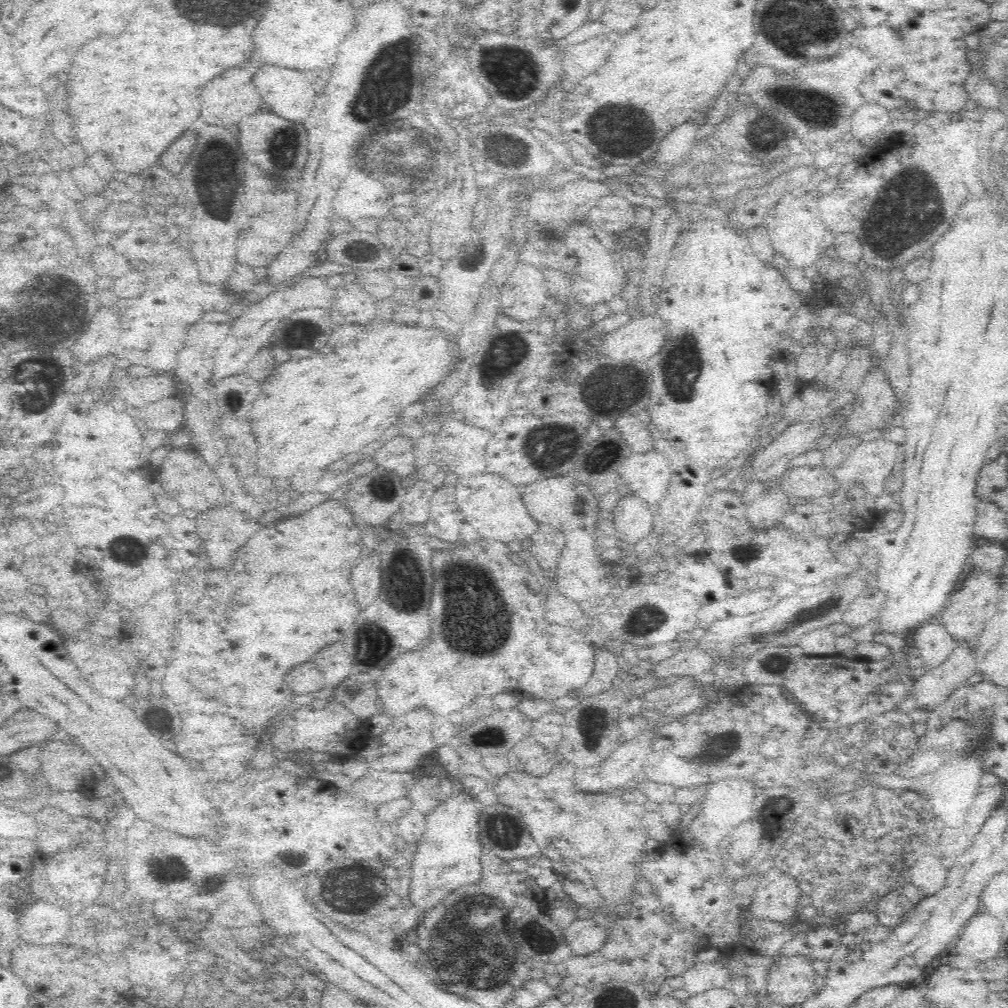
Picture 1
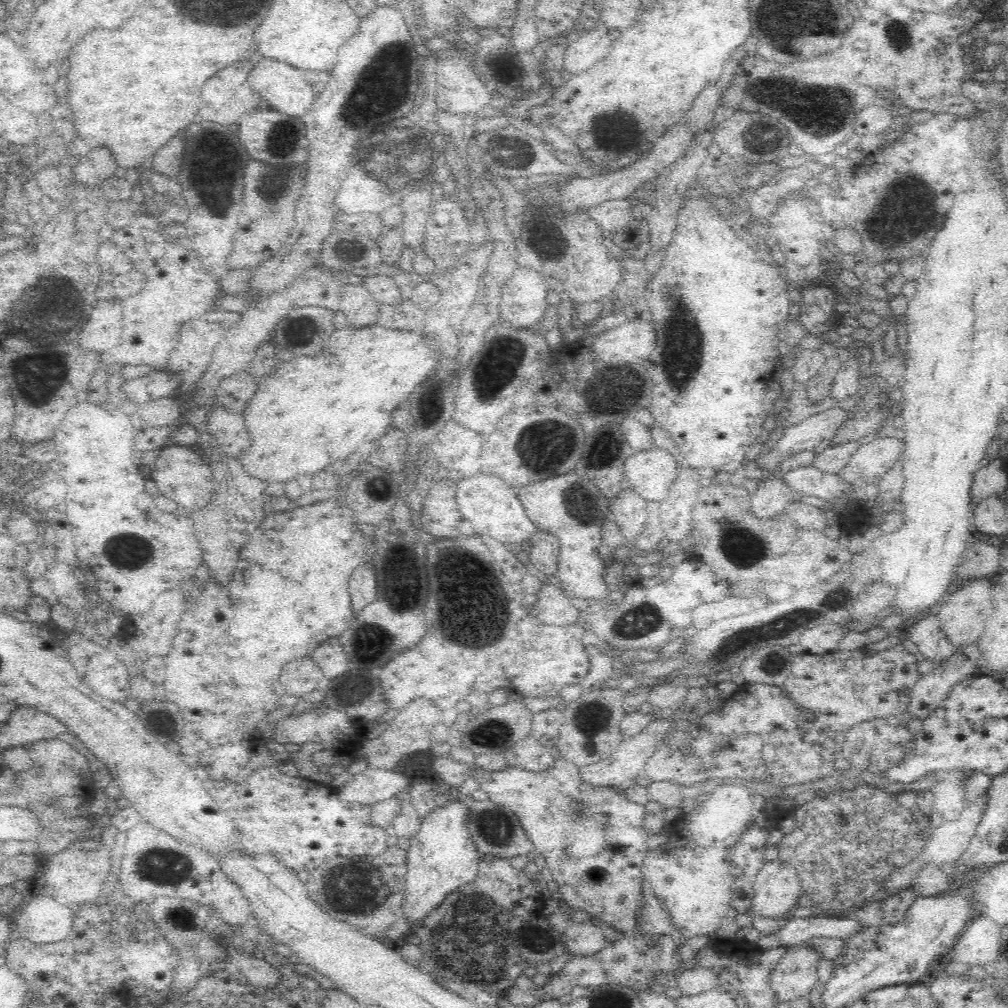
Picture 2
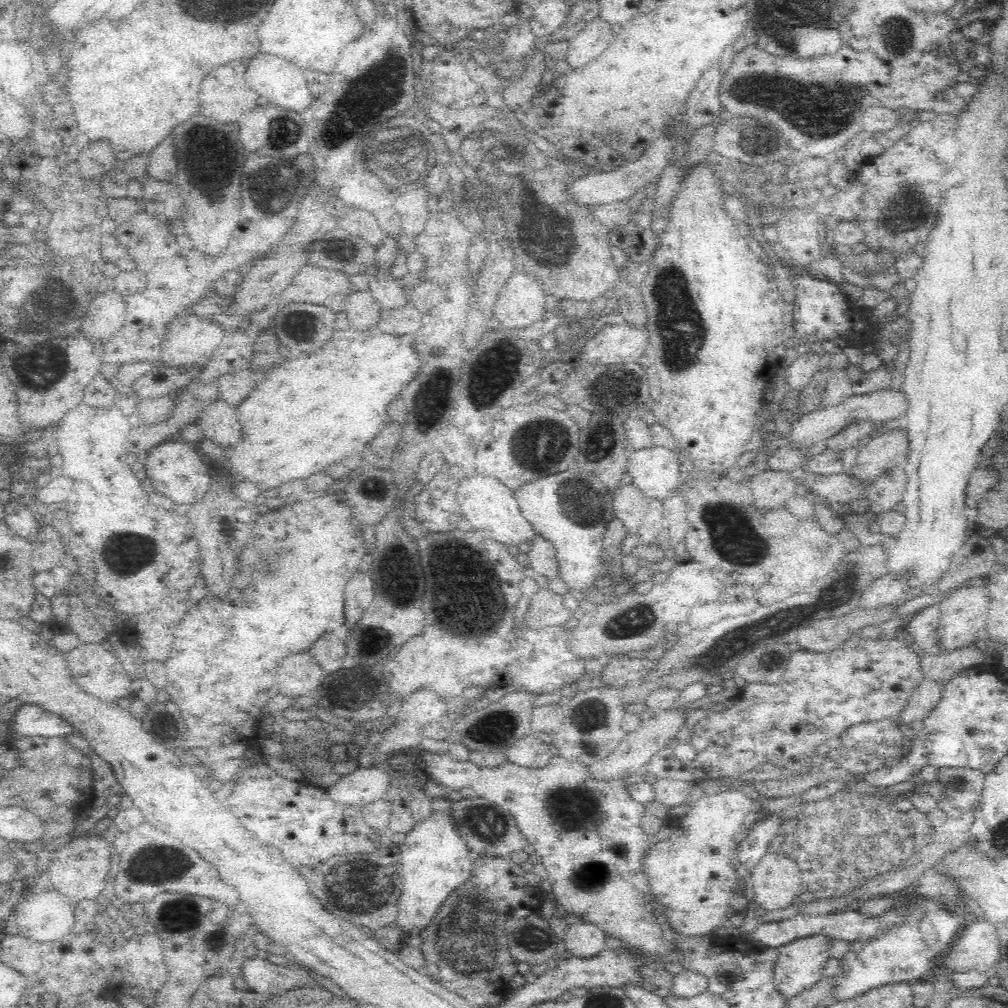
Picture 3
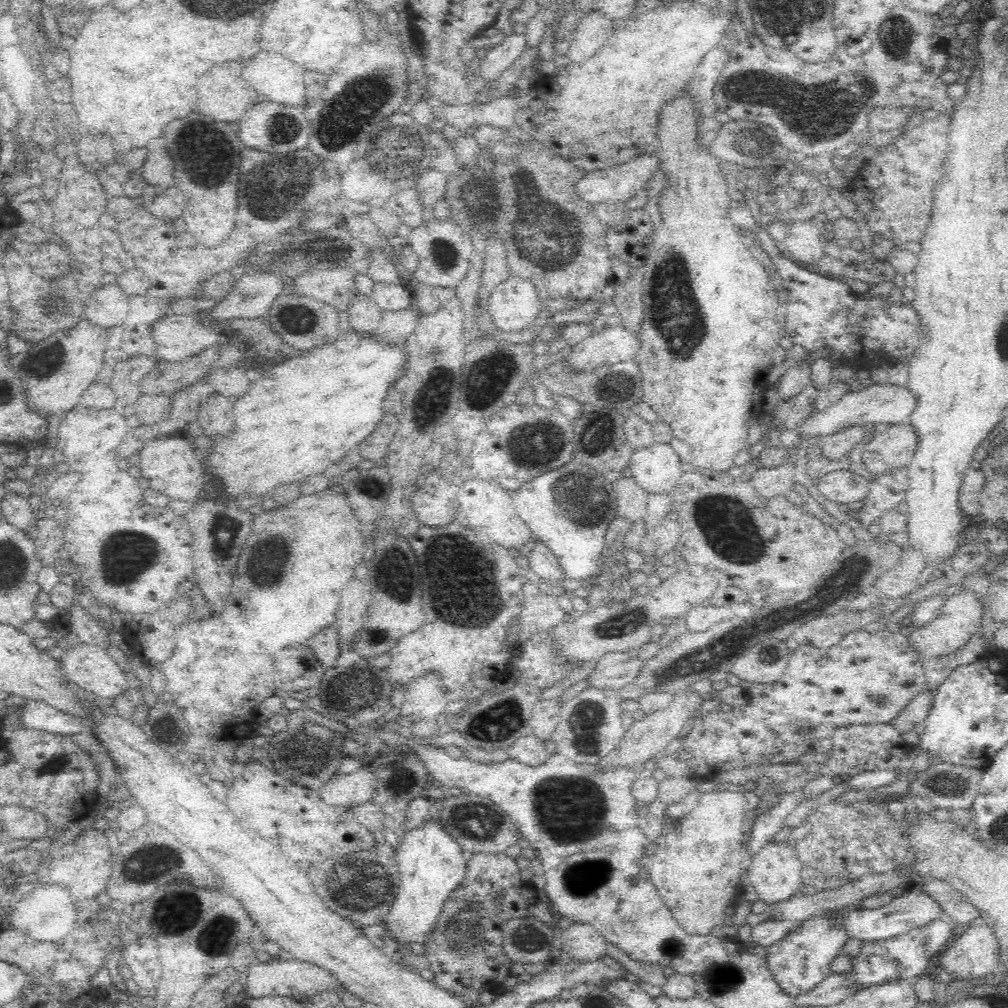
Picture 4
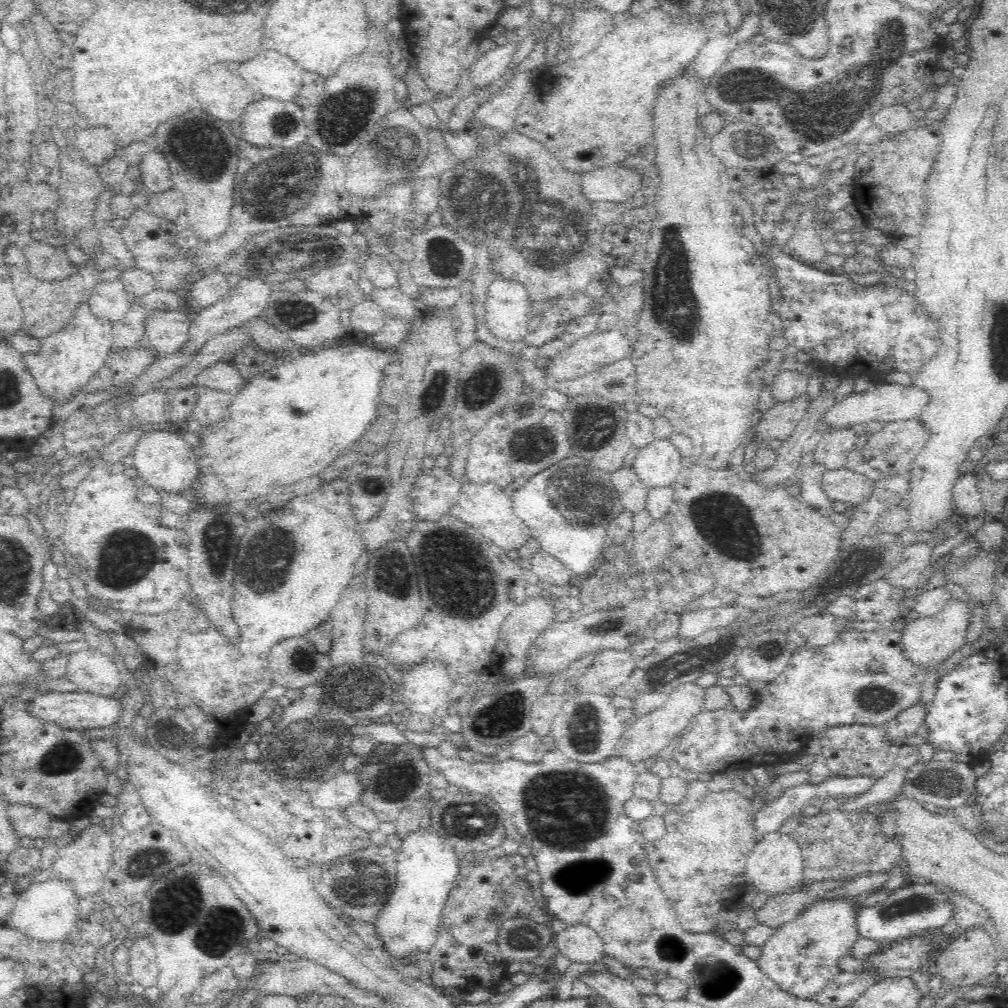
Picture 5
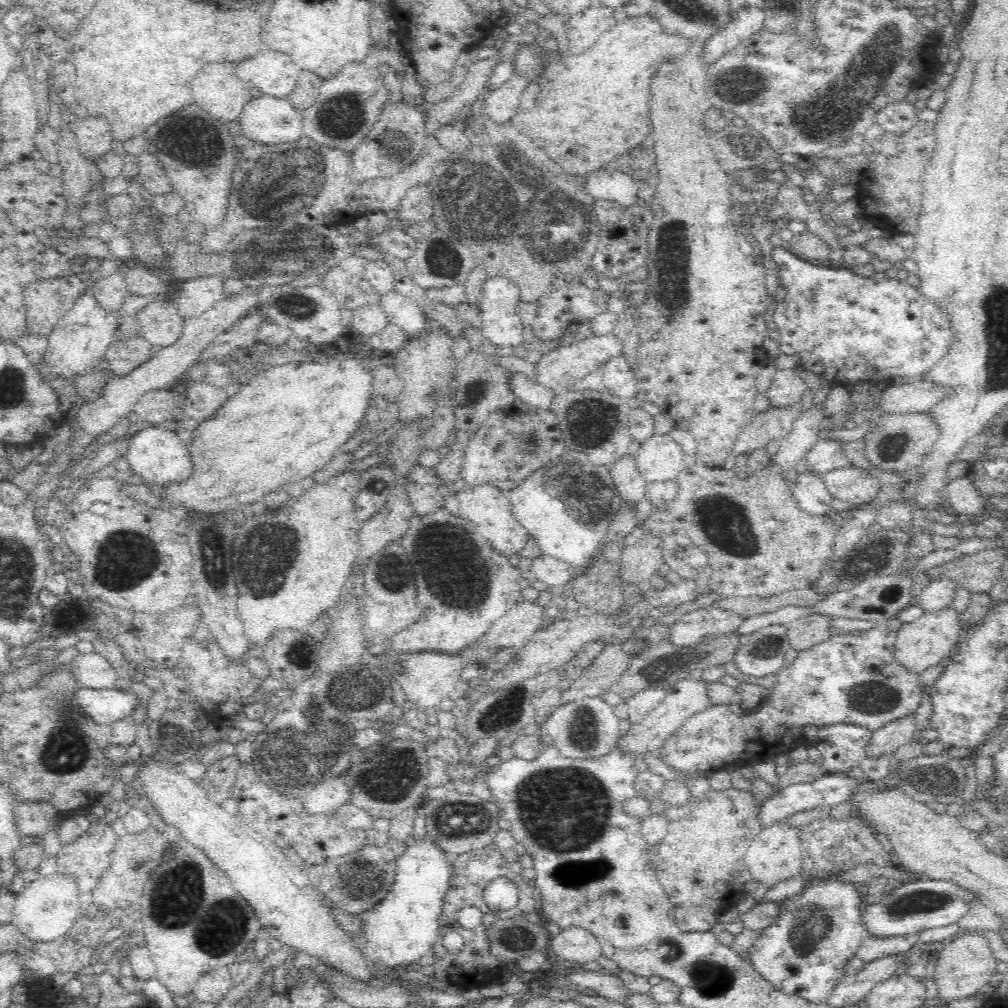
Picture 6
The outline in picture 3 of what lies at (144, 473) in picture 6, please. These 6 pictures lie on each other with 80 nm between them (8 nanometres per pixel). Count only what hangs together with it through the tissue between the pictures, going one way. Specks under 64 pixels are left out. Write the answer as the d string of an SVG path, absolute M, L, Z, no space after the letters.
M182 442L160 444L150 452L152 456L146 460L146 474L160 494L166 494L178 504L194 506L206 498L212 484L210 466L204 462L205 453L204 449L190 447Z

